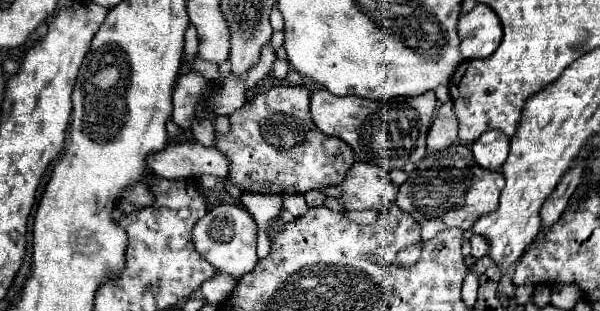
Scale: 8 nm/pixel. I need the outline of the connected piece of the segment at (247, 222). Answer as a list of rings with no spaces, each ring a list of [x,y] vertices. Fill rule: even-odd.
[[[218,204],[214,206],[196,226],[192,232],[196,250],[212,264],[218,272],[230,274],[240,278],[254,270],[258,256],[256,256],[256,222],[252,214],[242,204]]]

